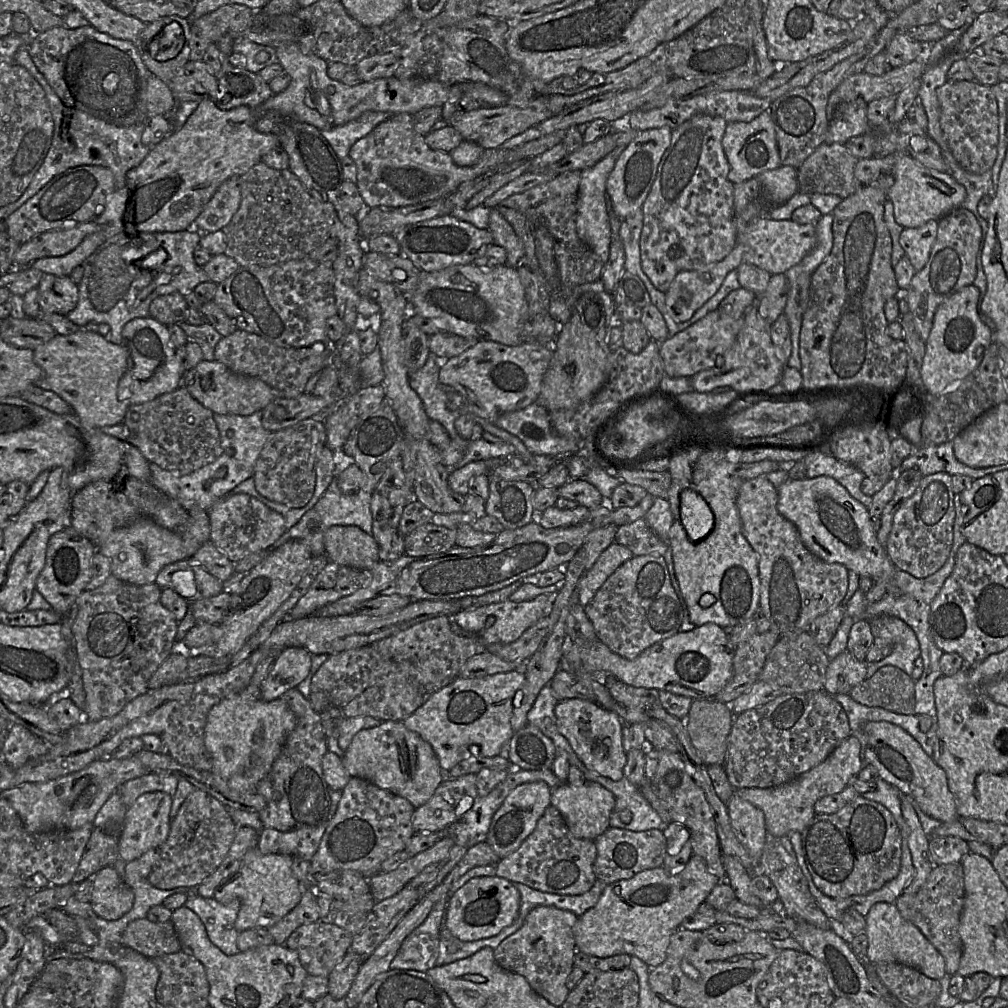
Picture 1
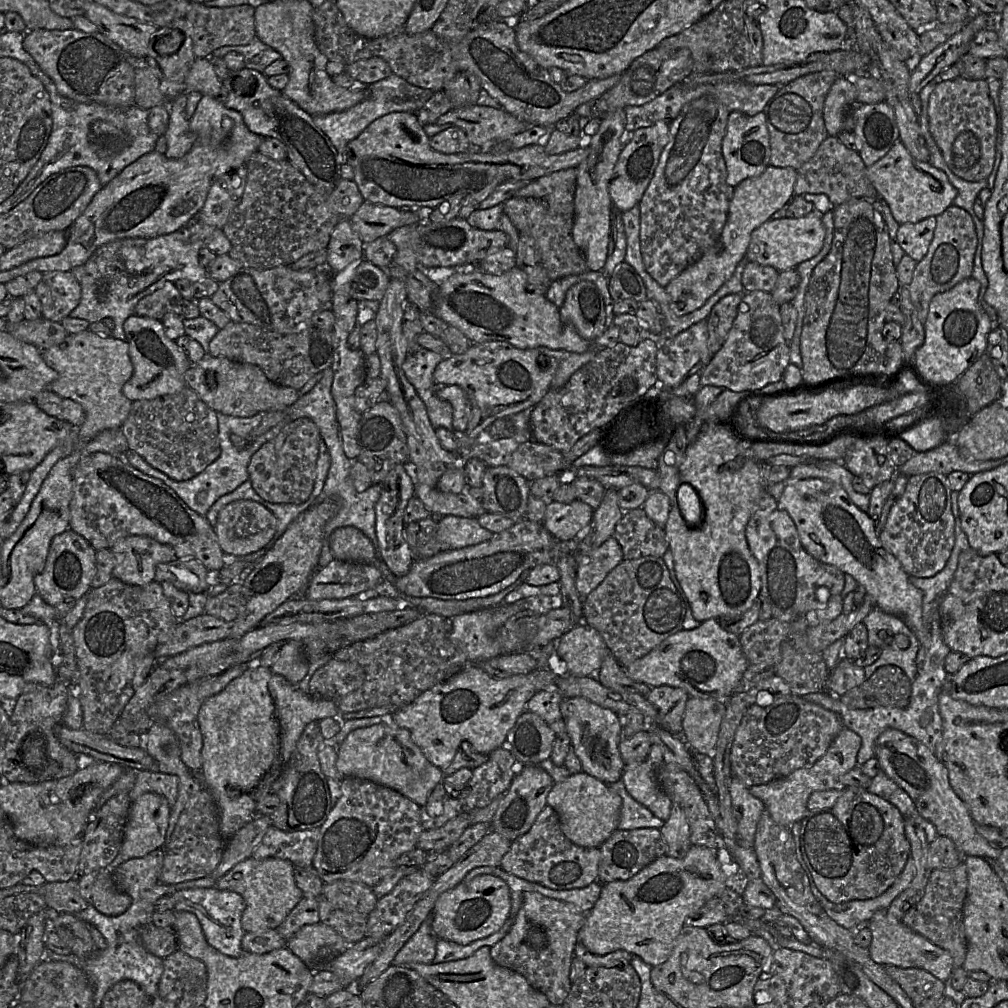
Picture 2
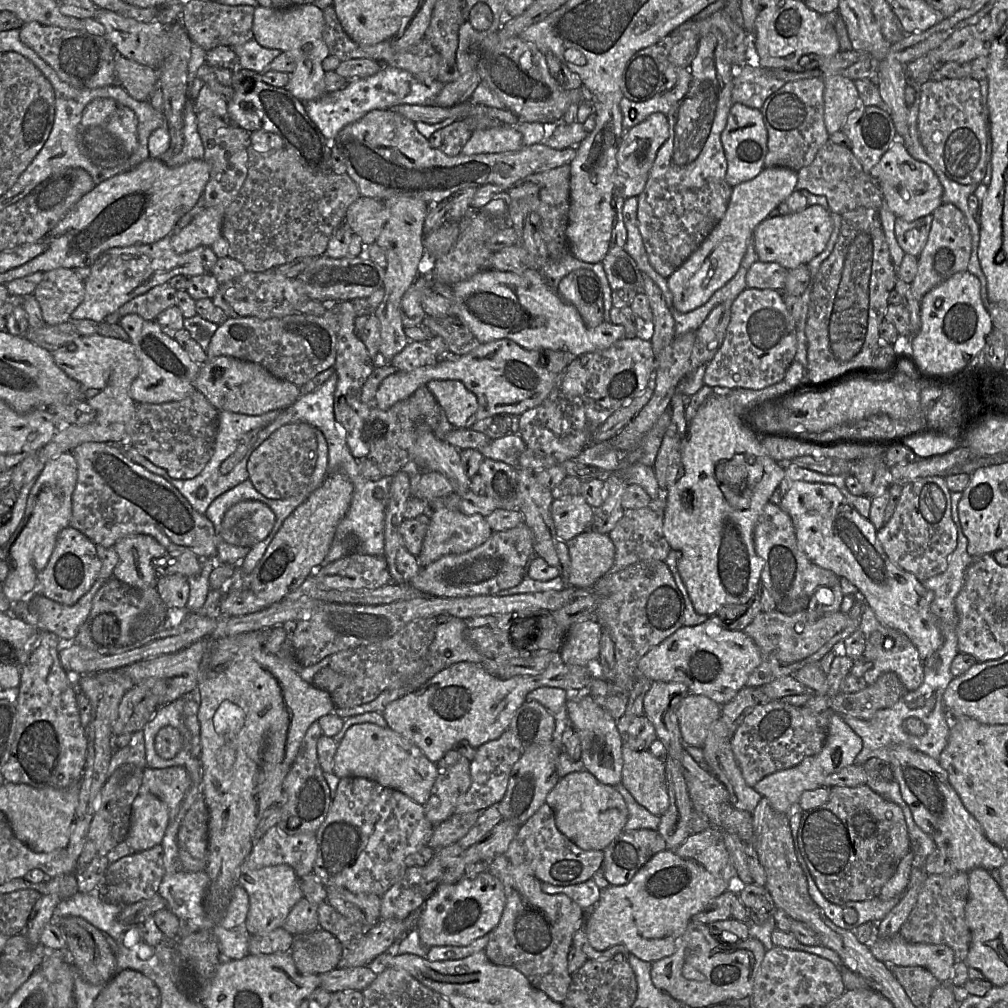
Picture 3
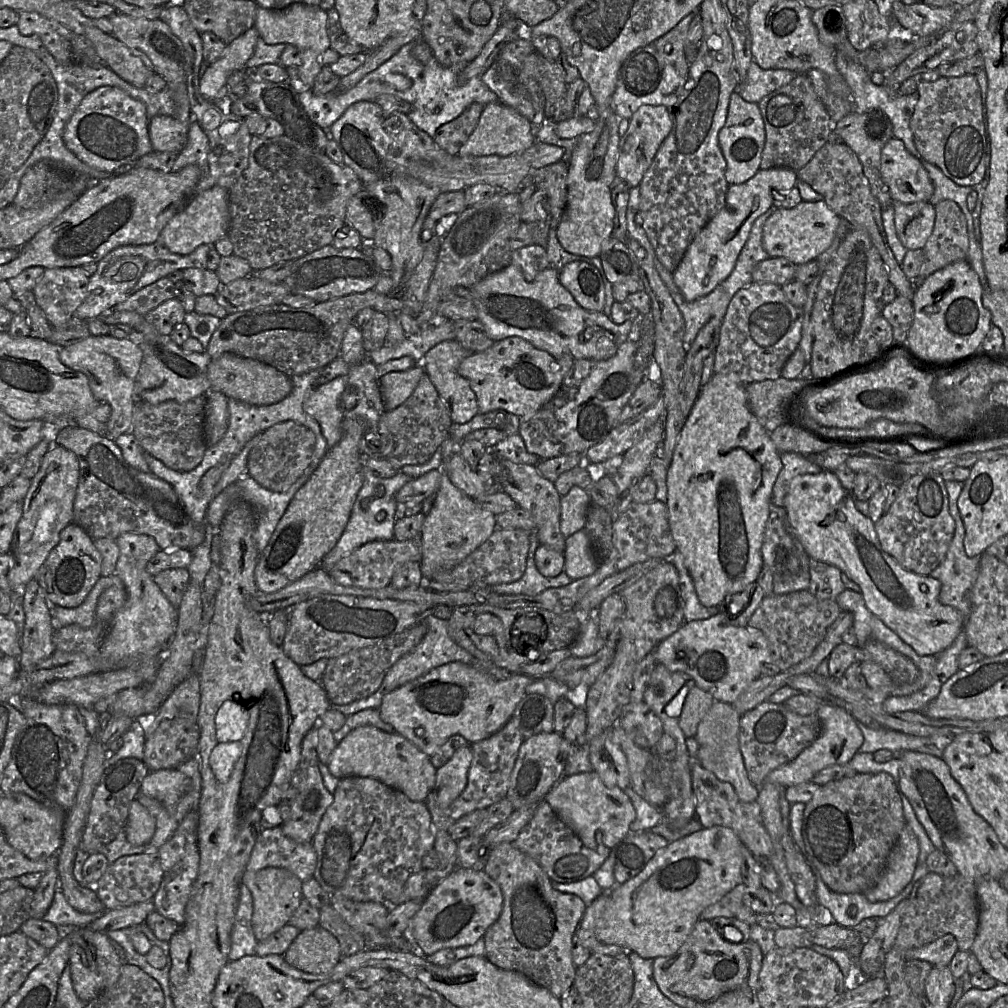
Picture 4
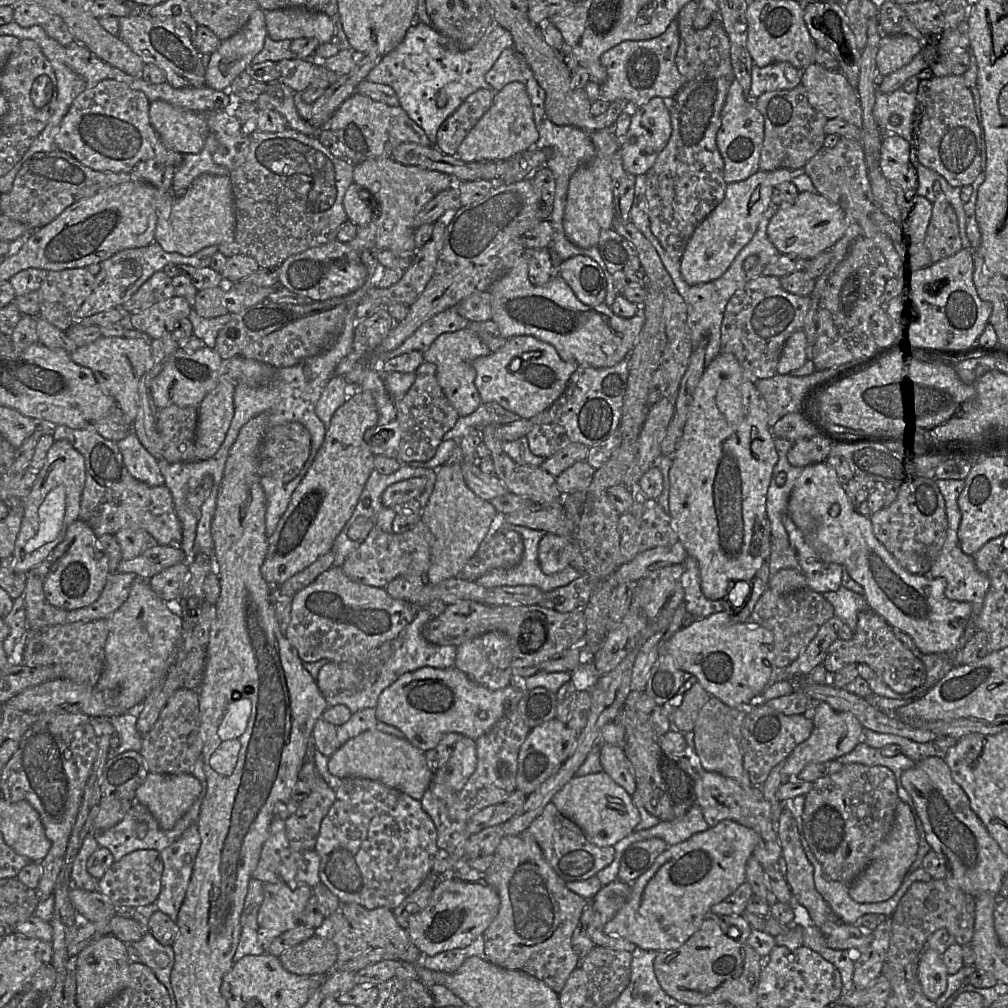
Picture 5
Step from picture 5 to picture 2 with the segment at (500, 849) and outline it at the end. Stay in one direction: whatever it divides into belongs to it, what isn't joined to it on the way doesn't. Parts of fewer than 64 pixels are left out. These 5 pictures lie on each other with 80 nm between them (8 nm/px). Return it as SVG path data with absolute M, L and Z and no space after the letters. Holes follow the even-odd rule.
M524 892L521 907L509 932L490 947L491 958L498 965L524 976L553 1005L562 1005L571 988L571 962L586 914L571 903L548 898L539 892Z

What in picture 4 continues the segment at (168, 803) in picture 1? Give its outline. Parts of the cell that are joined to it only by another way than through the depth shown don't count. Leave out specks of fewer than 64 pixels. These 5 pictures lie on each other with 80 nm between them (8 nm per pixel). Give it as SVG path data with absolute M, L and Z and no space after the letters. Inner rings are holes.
M138 800L131 803L125 827L128 841L134 846L150 842L156 829L156 820Z

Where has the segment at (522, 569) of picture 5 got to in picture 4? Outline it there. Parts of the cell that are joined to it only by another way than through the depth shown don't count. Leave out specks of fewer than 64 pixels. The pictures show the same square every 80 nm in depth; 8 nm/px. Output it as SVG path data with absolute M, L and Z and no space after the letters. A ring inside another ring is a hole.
M530 532L530 548L527 557L526 569L523 576L512 583L494 585L491 590L501 595L538 595L550 588L558 588L569 585L573 580L562 572L556 577L545 577L537 569L535 554L541 545L535 532Z

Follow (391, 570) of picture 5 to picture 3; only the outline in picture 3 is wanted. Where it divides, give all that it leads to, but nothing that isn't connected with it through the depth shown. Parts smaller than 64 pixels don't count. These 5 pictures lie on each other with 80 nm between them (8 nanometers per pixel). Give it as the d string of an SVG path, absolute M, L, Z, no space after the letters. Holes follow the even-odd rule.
M351 552L314 573L320 589L378 589L392 577L384 556Z

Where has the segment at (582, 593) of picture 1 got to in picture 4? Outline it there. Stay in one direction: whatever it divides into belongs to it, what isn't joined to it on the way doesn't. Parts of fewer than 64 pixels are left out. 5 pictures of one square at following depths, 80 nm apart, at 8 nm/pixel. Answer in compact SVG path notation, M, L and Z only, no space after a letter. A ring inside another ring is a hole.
M584 529L566 538L564 556L564 570L572 580L592 575L600 565L592 542Z

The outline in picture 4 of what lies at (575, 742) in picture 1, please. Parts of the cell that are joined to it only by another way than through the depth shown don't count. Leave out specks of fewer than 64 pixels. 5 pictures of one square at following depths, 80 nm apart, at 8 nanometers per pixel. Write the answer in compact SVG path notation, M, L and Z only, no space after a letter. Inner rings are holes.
M609 730L593 738L588 747L593 770L605 785L622 790L630 787L627 758L619 745L610 739Z

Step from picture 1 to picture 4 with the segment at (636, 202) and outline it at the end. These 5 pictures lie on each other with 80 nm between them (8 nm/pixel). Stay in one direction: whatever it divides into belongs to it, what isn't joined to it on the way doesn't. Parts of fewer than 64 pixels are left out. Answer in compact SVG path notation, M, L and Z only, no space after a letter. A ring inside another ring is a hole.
M643 105L636 110L627 132L620 137L616 177L625 181L630 188L640 186L644 174L651 166L660 146L672 129L669 110L663 105Z

